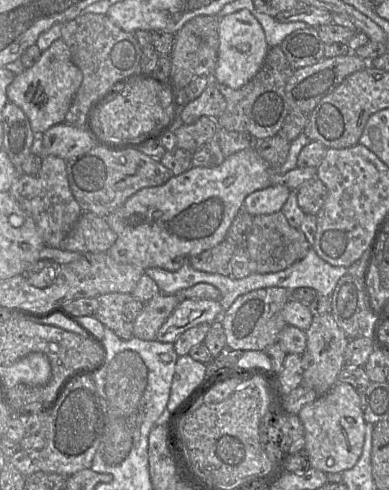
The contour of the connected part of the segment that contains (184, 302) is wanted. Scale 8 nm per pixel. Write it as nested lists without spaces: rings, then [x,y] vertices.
[[[181,298],[180,302],[160,327],[156,340],[174,343],[186,330],[202,323],[219,320],[222,309],[219,301]]]

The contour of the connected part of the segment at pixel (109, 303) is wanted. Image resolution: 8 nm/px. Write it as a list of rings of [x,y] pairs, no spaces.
[[[108,293],[97,297],[94,316],[120,339],[129,340],[133,337],[135,319],[144,304],[131,294]]]

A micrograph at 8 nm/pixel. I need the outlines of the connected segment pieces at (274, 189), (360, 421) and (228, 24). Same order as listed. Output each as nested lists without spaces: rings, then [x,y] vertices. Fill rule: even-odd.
[[[270,185],[249,194],[243,202],[243,210],[252,216],[273,214],[281,211],[290,189],[282,185]]]
[[[337,382],[327,393],[306,404],[298,416],[304,426],[304,449],[311,468],[324,473],[342,473],[358,462],[365,438],[365,420],[358,392],[348,383]]]
[[[247,9],[219,18],[219,48],[213,79],[232,89],[239,89],[248,83],[262,67],[269,46],[261,24]]]

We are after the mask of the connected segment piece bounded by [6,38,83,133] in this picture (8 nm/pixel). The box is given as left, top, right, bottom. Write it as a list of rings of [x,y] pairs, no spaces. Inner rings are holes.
[[[62,38],[42,52],[38,61],[16,75],[7,87],[8,101],[20,107],[29,119],[34,133],[44,133],[54,125],[65,123],[65,116],[83,80],[81,70],[73,63],[71,52]]]

